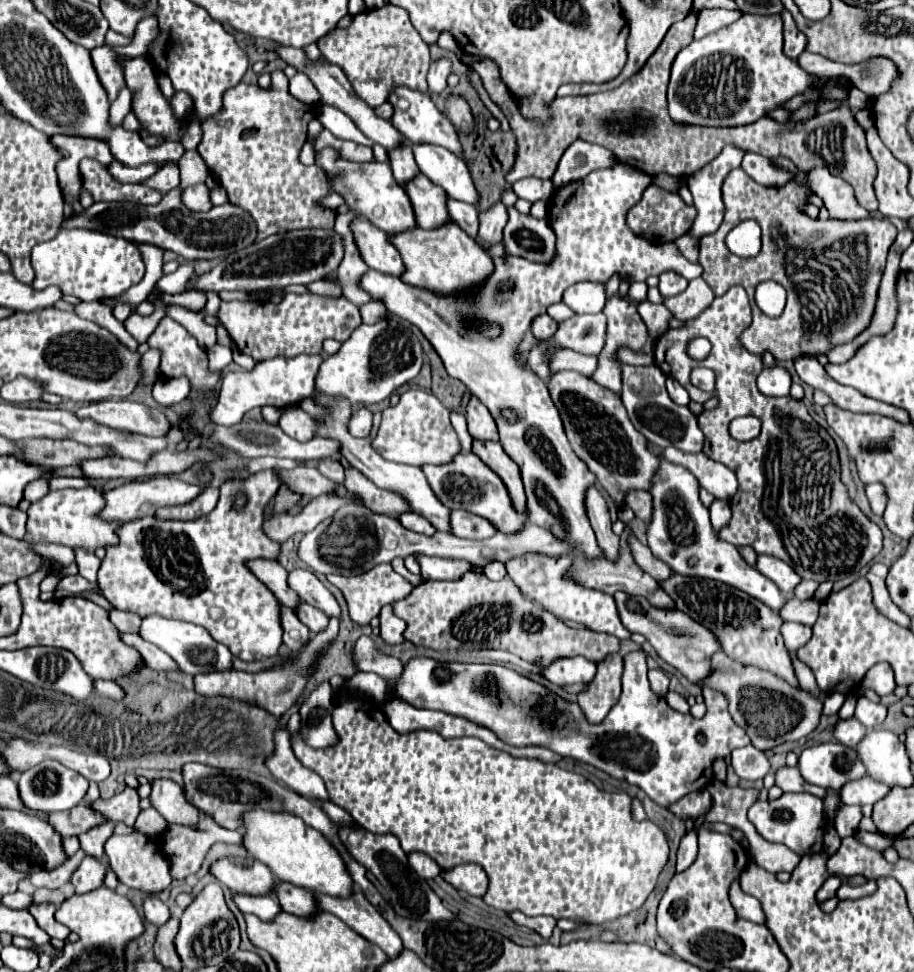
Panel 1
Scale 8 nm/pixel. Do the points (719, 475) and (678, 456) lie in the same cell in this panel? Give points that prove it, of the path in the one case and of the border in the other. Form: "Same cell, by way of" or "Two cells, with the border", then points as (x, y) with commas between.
Same cell, by way of (700, 471)

